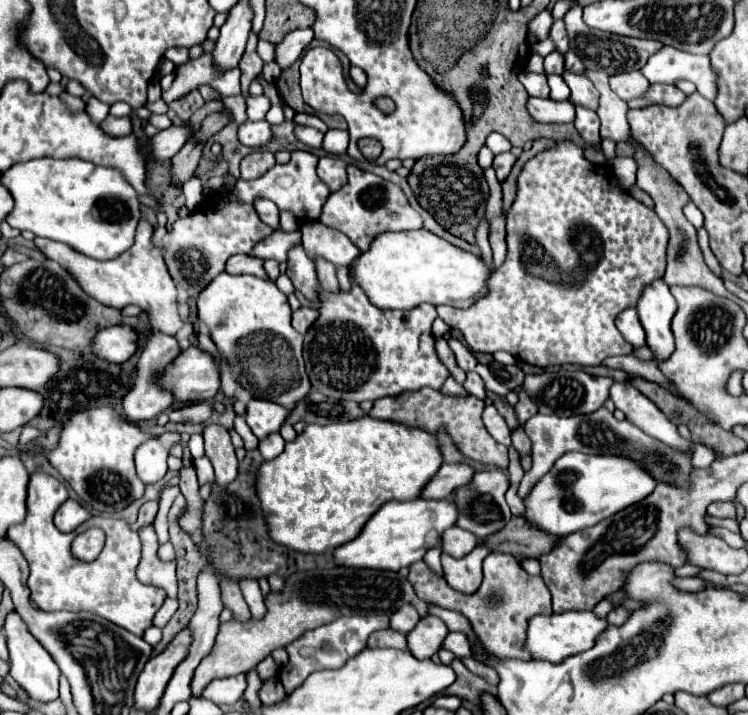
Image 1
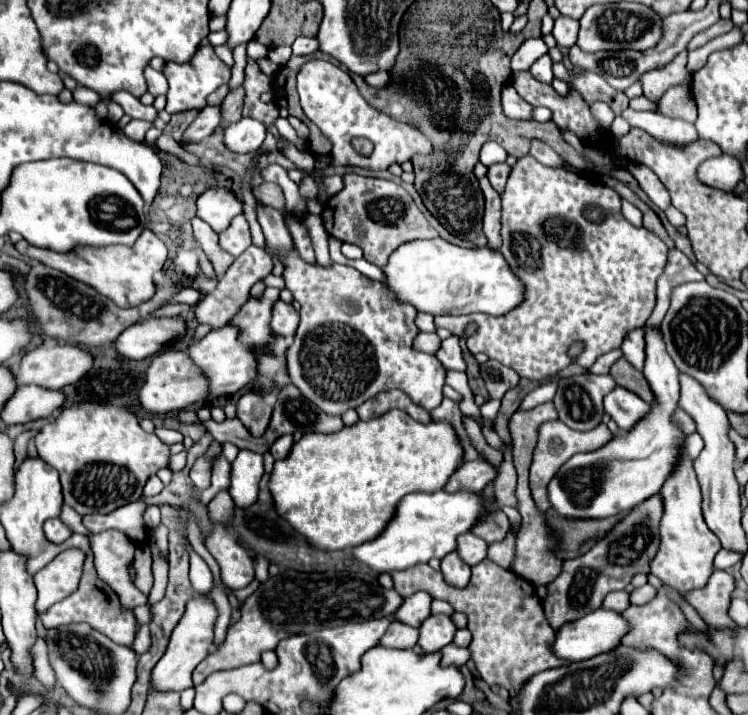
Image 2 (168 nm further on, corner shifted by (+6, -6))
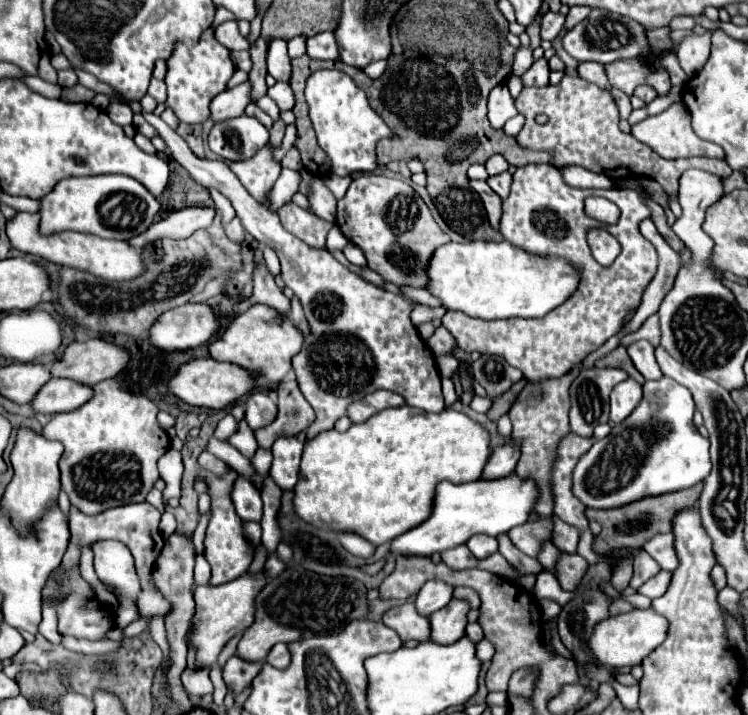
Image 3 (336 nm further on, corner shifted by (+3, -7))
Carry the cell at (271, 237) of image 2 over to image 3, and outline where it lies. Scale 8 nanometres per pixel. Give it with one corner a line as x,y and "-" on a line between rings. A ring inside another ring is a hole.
270,146
262,148
256,156
252,156
250,160
242,160
242,162
232,162
230,168
234,170
234,174
240,178
240,182
246,186
246,190
268,210
270,208
270,192
272,186
276,182
276,178
280,176
280,162
272,160
272,150

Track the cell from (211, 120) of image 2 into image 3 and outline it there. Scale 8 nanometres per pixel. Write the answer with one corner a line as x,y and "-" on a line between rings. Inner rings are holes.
244,82
232,90
224,90
210,104
212,122
222,122
228,118
236,118
244,114
244,108
250,102
250,84

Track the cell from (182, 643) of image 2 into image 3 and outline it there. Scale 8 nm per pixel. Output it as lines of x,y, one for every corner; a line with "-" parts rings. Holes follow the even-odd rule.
260,572
260,574
244,574
234,582
226,582
220,586
212,584
196,586
194,590
196,610
188,628
188,642
196,650
196,668
210,668
216,662
224,644
232,636
244,632
254,622
254,596
264,584
266,576
264,572

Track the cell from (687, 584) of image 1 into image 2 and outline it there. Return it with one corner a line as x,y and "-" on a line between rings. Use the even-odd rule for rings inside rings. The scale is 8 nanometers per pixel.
643,585
643,587
631,591
629,601
631,601
631,605
645,605
645,603
649,603
655,595
657,595
657,589
653,589
651,585

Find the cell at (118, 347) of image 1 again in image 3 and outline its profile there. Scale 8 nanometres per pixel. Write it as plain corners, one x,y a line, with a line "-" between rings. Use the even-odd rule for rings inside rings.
184,304
164,312
150,326
148,340
164,352
206,344
218,330
218,316
206,304

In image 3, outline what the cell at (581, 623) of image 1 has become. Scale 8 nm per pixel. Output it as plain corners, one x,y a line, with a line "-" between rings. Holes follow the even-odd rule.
632,610
626,614
608,616
606,620
598,622
594,626
594,632
590,634
590,652
592,656
606,668
620,668
620,666
636,666
640,664
656,646
662,644
666,638
668,622
664,616
656,614
654,610

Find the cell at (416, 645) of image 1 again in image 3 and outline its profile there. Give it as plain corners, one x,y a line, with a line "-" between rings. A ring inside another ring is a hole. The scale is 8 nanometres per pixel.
452,600
446,608
430,616
430,638
436,644
454,644
464,636
468,604
462,600

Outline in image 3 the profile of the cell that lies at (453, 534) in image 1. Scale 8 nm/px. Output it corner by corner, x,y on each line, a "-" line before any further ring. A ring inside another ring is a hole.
482,534
472,536
472,538
466,542
466,546
470,548
470,552
472,552
476,558
486,558
486,556
490,556
490,554
494,554
494,552
498,550
496,538
492,538
492,536
482,536

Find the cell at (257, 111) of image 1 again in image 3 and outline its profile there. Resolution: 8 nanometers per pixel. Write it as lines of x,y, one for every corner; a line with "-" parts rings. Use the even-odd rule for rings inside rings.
292,146
289,153
281,160
281,166
297,171
303,168
300,152
295,146

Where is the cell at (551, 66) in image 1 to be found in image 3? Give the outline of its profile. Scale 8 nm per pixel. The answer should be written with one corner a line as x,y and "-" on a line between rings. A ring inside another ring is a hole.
546,58
536,60
528,68
528,72
522,76
524,86
546,86
548,80
550,80
550,66
548,66
548,60

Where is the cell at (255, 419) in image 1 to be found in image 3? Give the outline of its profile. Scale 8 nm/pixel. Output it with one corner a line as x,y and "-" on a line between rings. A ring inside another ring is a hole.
267,391
254,392
246,400
246,422
252,430
264,428
274,422
277,411
276,400

